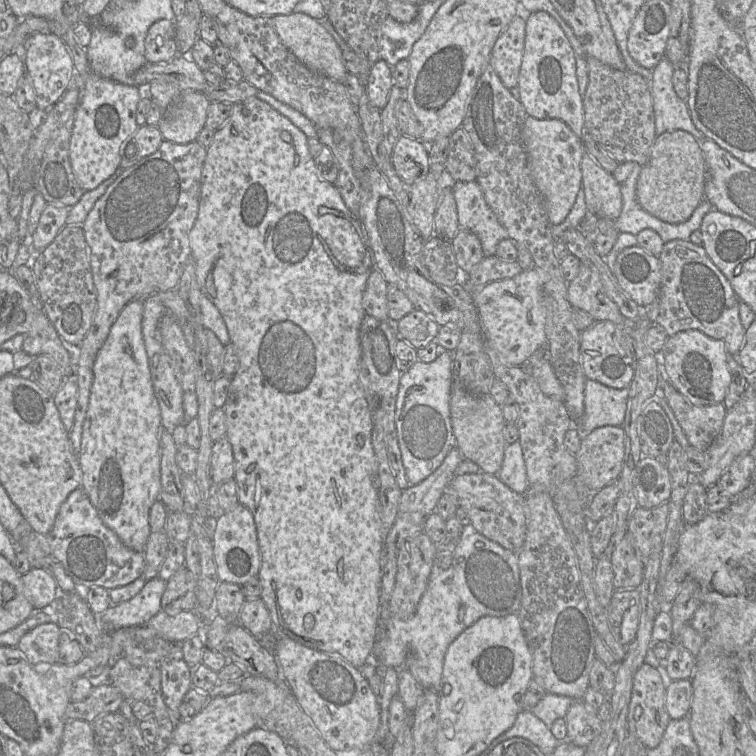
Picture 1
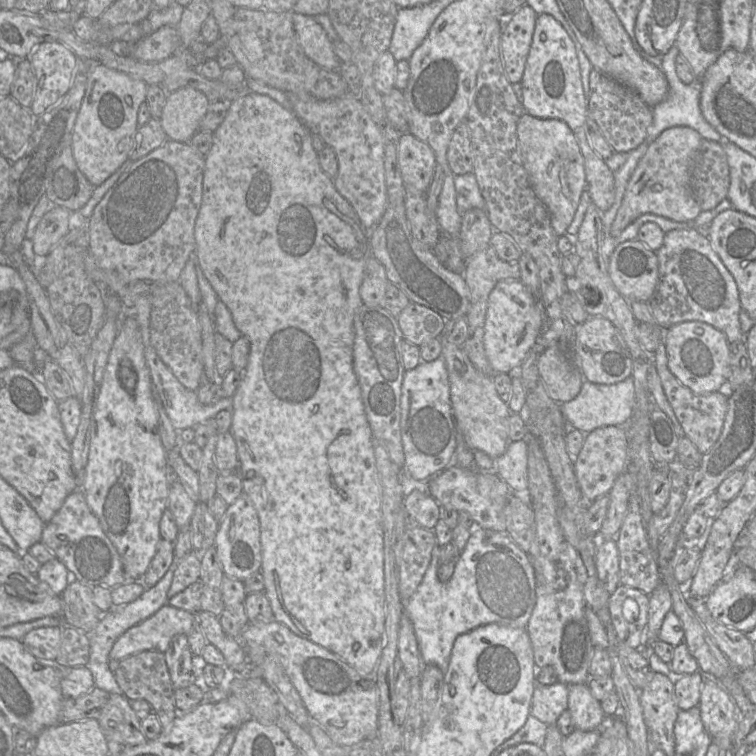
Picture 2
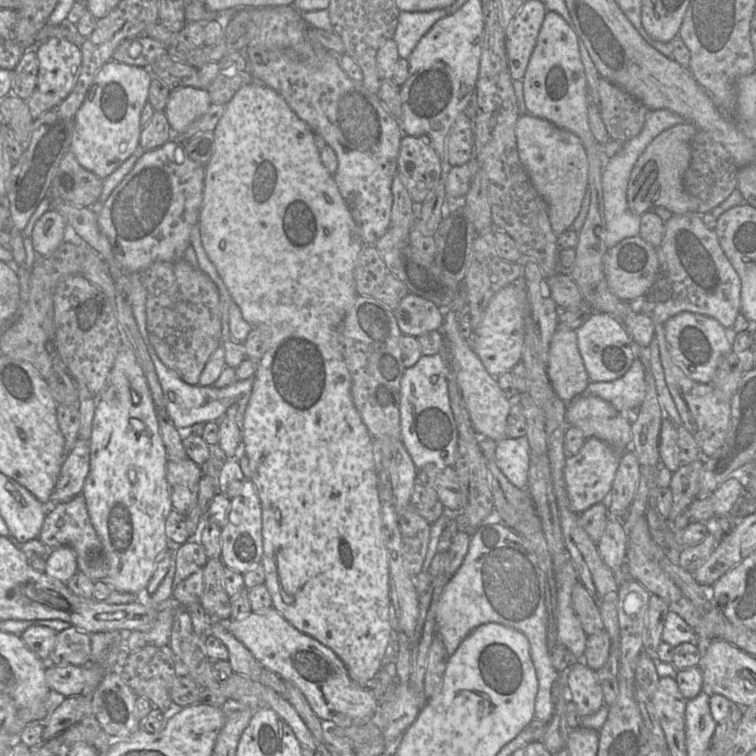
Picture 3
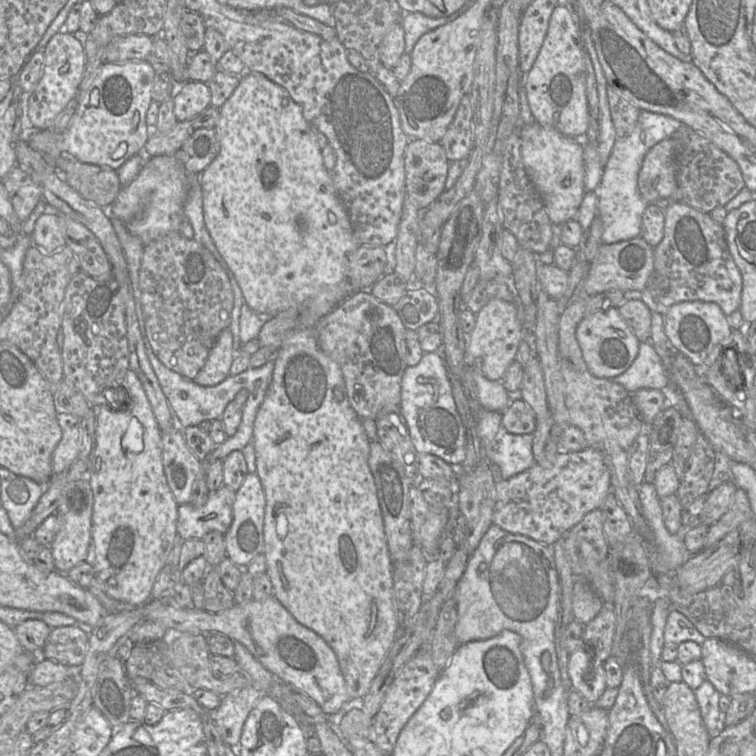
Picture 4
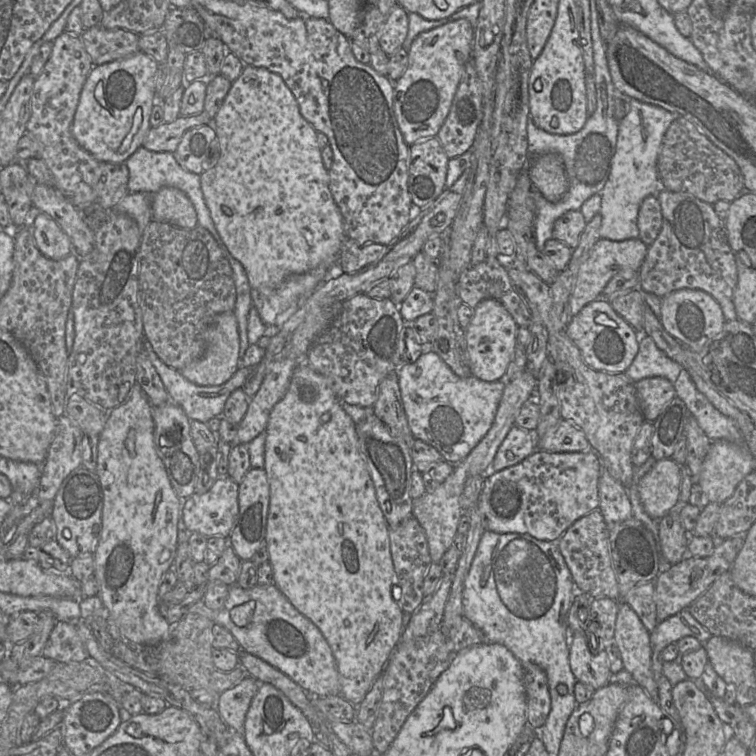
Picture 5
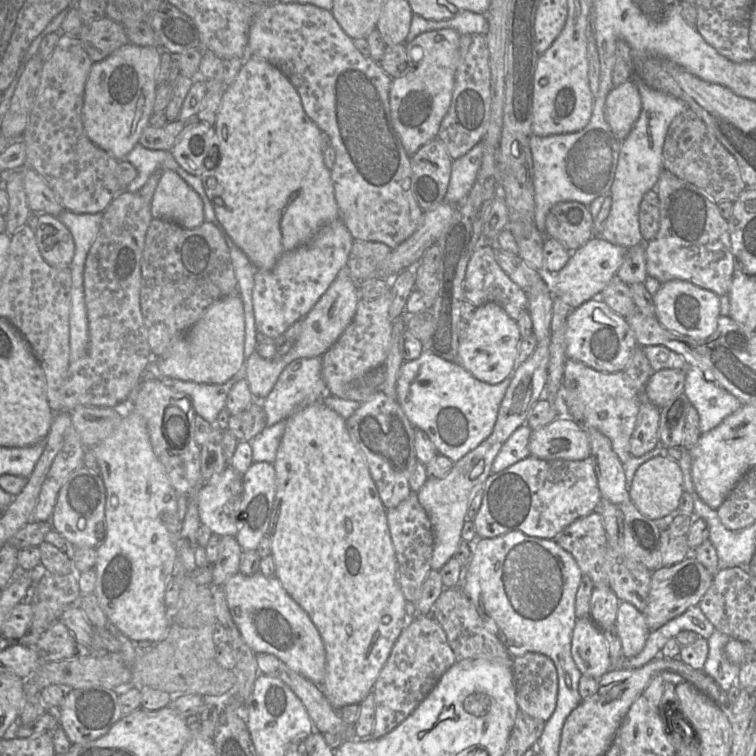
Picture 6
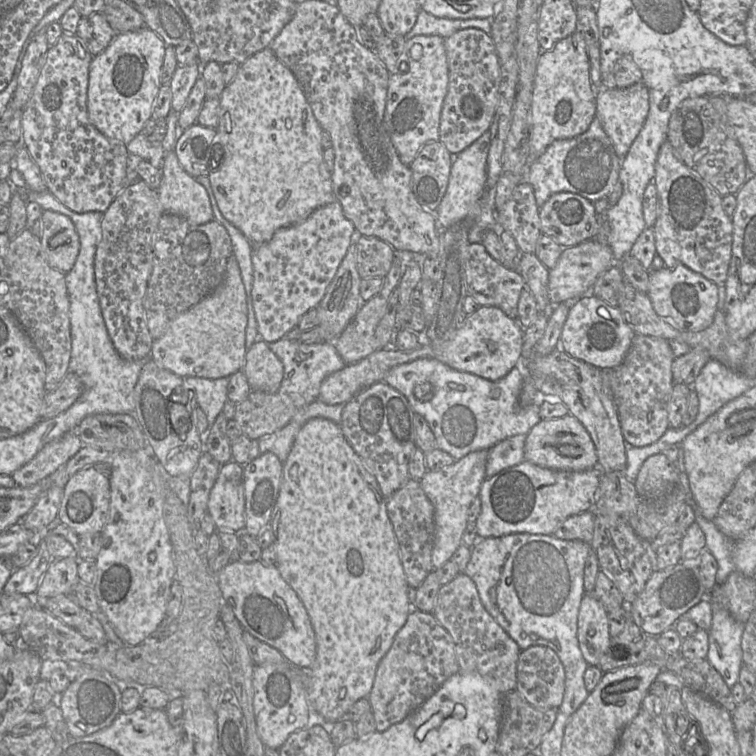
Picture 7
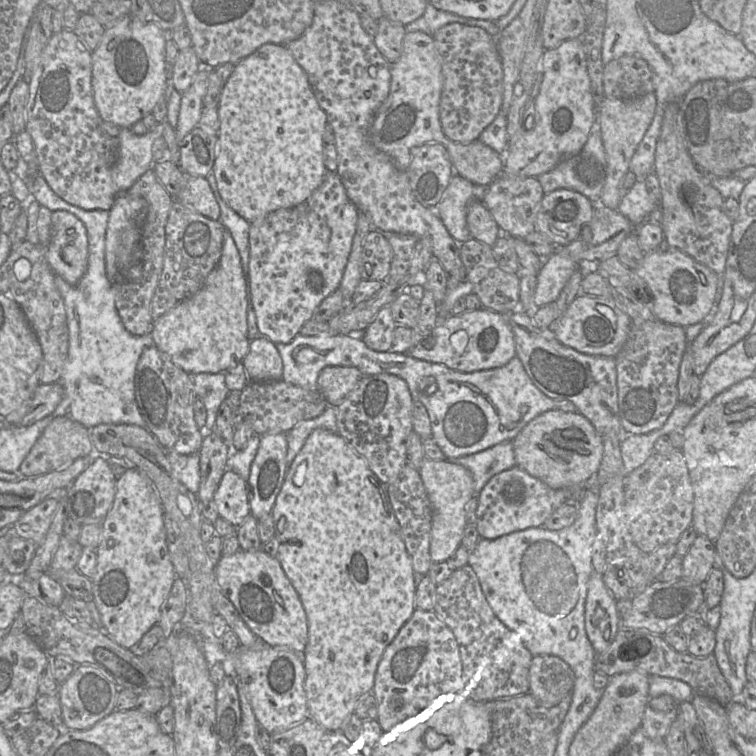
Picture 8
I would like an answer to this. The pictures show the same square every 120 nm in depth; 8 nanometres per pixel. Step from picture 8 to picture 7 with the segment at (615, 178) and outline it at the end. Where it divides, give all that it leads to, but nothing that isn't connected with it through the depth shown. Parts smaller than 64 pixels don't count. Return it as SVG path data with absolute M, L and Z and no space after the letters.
M643 82L624 89L603 88L596 91L596 116L610 138L620 159L629 151L633 141L641 131L649 112L649 92Z

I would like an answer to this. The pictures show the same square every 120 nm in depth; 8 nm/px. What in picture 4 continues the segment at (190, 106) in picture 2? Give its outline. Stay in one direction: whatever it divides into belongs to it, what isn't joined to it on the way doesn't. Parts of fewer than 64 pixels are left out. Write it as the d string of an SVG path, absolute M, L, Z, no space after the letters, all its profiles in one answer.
M203 82L174 83L172 98L178 122L190 120L211 106L210 89Z

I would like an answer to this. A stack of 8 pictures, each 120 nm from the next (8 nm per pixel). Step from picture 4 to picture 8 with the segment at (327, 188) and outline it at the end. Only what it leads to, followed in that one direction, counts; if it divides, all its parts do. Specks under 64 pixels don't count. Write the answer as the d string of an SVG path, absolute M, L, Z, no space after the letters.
M266 43L235 64L222 88L217 155L212 167L217 189L226 204L249 223L272 211L305 201L327 174L323 132L327 116L319 106L308 76L286 45Z

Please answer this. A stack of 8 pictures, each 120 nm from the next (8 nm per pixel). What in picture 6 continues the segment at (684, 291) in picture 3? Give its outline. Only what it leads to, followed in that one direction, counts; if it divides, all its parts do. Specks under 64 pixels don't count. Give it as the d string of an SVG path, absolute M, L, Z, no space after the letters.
M666 169L661 171L654 187L659 198L659 229L649 242L645 242L646 269L648 276L665 283L674 279L688 281L710 290L719 297L728 295L734 271L728 221L720 214L718 205L702 190L679 179Z

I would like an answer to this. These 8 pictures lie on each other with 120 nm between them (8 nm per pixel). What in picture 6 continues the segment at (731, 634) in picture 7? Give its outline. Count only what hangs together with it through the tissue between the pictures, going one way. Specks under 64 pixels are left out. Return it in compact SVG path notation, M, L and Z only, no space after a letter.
M714 630L708 639L708 655L702 670L727 692L737 685L740 665L728 661L724 648L730 637Z

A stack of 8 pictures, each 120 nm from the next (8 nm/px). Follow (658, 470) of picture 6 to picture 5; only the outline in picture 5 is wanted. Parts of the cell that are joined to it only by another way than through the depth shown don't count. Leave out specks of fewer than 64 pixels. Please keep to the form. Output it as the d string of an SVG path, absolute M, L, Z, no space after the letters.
M671 458L656 461L638 485L644 511L654 520L662 518L677 504L680 486L680 465Z

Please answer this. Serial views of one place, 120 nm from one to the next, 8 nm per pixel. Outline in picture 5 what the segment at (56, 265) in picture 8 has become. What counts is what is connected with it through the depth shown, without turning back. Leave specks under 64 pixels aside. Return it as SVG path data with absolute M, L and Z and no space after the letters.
M44 212L39 213L33 223L33 236L36 247L48 259L58 261L73 253L67 234Z

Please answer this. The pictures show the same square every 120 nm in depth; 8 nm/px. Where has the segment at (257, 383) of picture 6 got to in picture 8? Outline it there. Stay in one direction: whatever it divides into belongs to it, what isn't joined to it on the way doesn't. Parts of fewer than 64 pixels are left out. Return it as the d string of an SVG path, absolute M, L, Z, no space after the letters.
M258 336L250 341L249 352L242 363L249 380L277 381L282 379L281 356L276 345L265 336Z

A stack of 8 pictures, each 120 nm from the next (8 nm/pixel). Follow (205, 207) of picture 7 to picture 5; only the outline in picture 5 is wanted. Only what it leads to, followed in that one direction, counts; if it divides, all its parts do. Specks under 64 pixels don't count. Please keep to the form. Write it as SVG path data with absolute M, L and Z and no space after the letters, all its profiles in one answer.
M164 187L154 194L152 219L184 229L198 226L197 213L192 202L182 190L174 187Z

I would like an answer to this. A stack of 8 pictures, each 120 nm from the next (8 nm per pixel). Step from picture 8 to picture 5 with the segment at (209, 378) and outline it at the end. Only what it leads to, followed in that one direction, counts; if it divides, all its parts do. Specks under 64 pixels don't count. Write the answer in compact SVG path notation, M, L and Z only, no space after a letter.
M145 337L143 347L166 389L169 401L180 407L190 420L198 420L203 423L207 423L214 417L222 416L226 400L233 391L242 388L246 378L252 371L252 367L239 368L224 384L218 386L198 386L188 381L179 371L164 364L155 354L150 342Z

